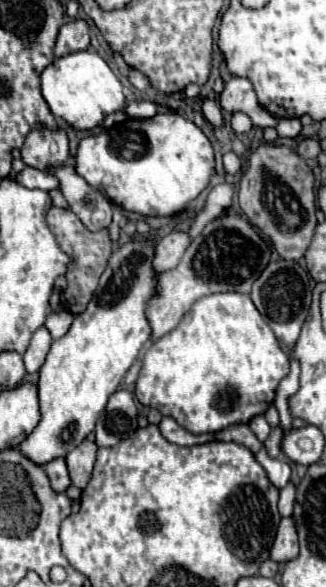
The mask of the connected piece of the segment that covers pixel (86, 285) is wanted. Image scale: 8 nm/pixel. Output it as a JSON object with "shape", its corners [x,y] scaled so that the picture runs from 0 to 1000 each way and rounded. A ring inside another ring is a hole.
{"shape":[[[160,353],[147,359],[147,366],[141,366],[141,376],[147,376],[147,387],[160,390],[178,417],[209,434],[227,438],[221,458],[209,458],[209,465],[202,465],[209,489],[196,496],[196,506],[202,506],[202,516],[209,516],[209,530],[215,533],[252,533],[252,499],[258,499],[258,523],[264,523],[276,516],[276,509],[288,506],[288,496],[301,489],[301,475],[307,475],[313,462],[325,458],[331,441],[344,434],[344,417],[337,417],[331,394],[313,390],[313,394],[276,397],[270,390],[258,390],[252,376],[215,356],[184,356],[184,353]]]}

